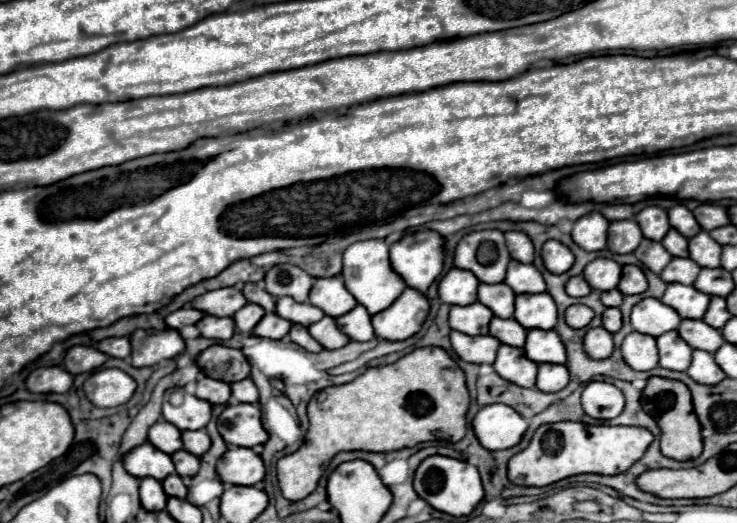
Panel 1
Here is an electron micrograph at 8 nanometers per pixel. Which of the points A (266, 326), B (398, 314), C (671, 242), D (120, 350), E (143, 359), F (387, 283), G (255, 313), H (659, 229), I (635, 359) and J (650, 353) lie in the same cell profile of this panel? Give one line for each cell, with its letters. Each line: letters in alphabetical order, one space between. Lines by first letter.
A
B
C
D
E
F
G
H
I J

